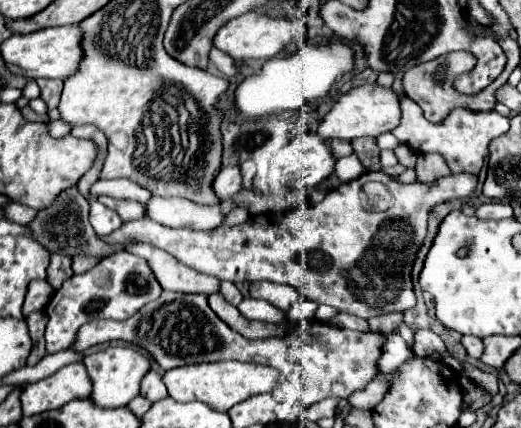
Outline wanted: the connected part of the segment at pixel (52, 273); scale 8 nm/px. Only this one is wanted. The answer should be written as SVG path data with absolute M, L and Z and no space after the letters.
M53 254L51 256L51 264L47 270L47 282L57 290L61 288L61 284L73 276L71 270L71 258L65 254Z

